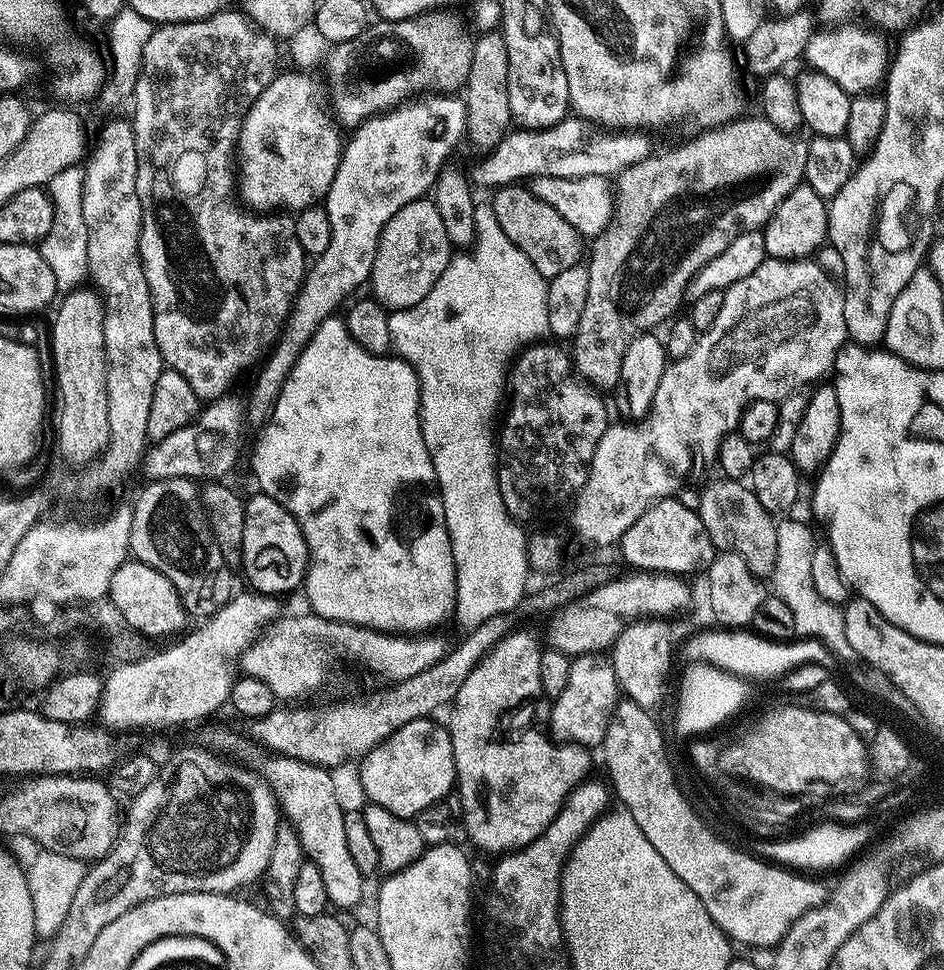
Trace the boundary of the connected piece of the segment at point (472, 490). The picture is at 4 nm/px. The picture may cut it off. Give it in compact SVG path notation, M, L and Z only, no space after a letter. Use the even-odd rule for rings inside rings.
M477 203L474 210L474 226L476 227L476 242L472 250L474 251L472 256L464 256L468 254L453 255L452 261L446 266L446 270L442 274L442 278L438 278L438 282L434 282L434 290L430 290L430 294L426 294L426 298L422 298L422 302L418 302L418 306L393 311L388 318L390 334L392 335L392 348L399 353L407 364L411 364L416 376L420 379L420 425L424 431L424 441L426 442L426 450L430 454L430 462L434 466L436 487L440 490L442 506L446 514L446 530L450 534L450 546L452 547L454 566L456 567L456 607L454 616L455 619L460 619L465 624L465 629L468 630L476 628L482 622L486 622L486 618L507 616L515 613L520 607L521 600L526 595L524 587L528 584L528 572L530 573L528 562L529 537L524 536L523 530L520 529L523 527L512 519L512 516L508 513L508 505L502 502L502 494L498 490L498 482L496 481L496 451L492 436L488 434L488 423L491 422L496 407L498 407L498 412L502 401L505 399L506 371L510 366L510 359L516 353L527 348L528 345L543 341L549 335L548 311L546 310L548 280L542 274L538 274L538 270L534 270L534 262L530 262L530 258L526 258L526 254L522 254L522 250L518 250L510 242L510 238L506 238L502 226L498 226L498 218L494 218L491 203Z

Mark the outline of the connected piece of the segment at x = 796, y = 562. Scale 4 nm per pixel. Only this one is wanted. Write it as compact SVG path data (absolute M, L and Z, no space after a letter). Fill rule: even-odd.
M792 518L781 519L776 526L778 562L770 577L770 583L776 587L773 588L775 595L780 596L782 602L786 602L790 606L790 614L794 614L794 630L797 637L820 640L833 653L837 661L855 661L857 659L856 651L846 638L843 607L830 603L814 590L814 578L810 578L810 558L814 547L812 532L802 521L788 519Z

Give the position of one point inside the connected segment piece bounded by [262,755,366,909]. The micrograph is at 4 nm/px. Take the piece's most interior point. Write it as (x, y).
(305, 793)

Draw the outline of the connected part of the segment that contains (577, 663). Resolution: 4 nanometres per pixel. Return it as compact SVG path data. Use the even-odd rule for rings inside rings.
M604 654L577 656L570 666L570 678L562 694L558 694L550 704L550 732L557 741L580 744L592 750L603 745L606 730L620 703L622 693L620 683L614 674L611 659Z

